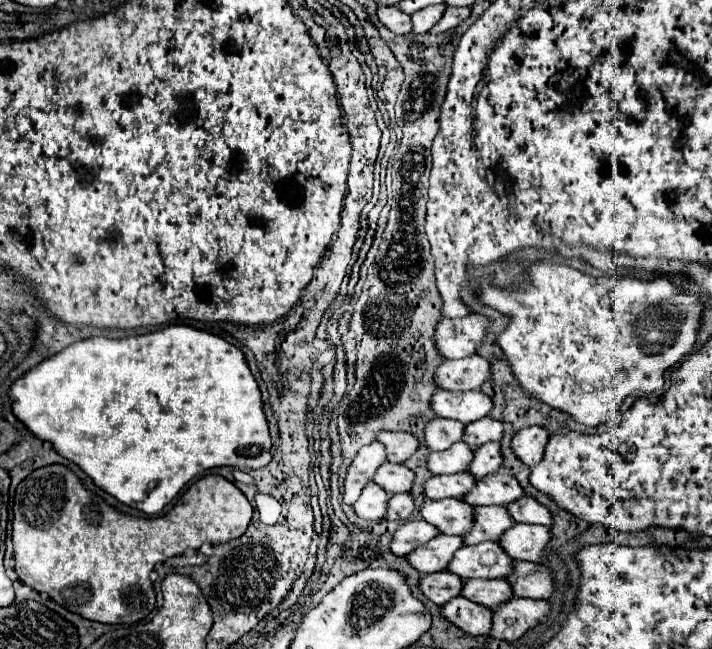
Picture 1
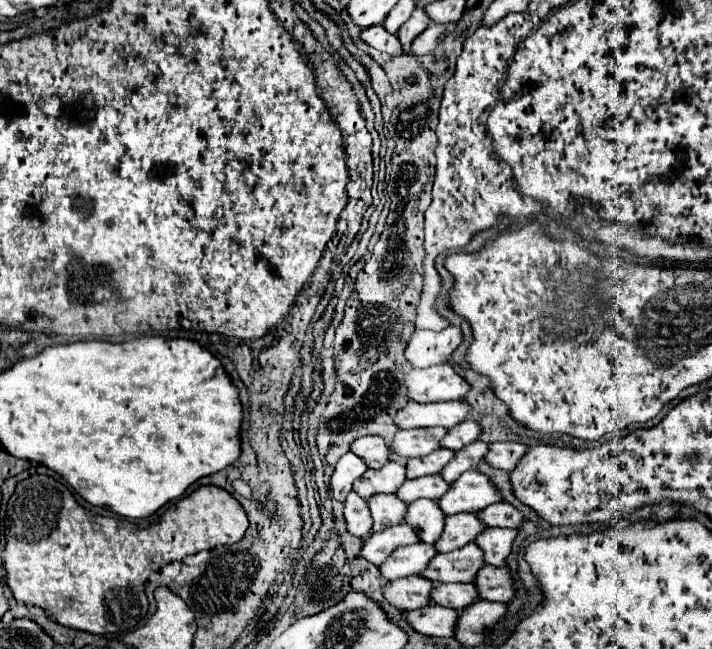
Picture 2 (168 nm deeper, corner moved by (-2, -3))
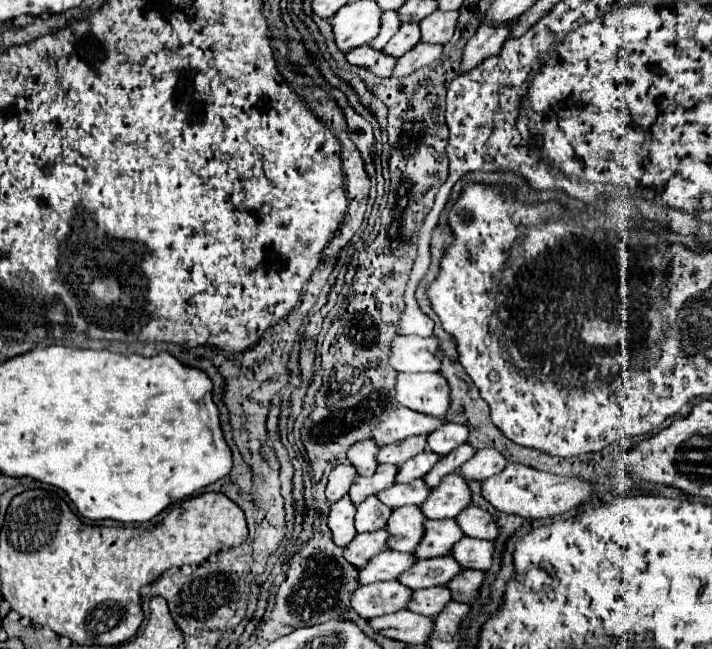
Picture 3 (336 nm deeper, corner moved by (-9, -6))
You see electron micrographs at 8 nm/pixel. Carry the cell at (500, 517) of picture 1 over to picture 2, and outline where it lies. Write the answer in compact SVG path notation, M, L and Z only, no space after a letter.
M457 513L447 517L447 529L443 531L443 539L435 547L439 547L439 553L455 551L473 539L477 539L479 533L483 533L487 525L479 519L477 513Z

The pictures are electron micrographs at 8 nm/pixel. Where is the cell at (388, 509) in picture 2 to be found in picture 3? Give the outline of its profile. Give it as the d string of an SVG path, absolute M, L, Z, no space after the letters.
M376 496L366 498L362 504L356 506L356 516L354 516L354 528L358 532L370 532L370 530L380 530L386 526L386 518L390 516L390 508L382 506Z

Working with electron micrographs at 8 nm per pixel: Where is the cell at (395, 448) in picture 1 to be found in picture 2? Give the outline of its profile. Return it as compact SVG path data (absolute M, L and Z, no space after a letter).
M371 435L371 437L359 437L351 445L351 451L355 455L359 455L373 469L383 467L389 461L389 447L387 447L387 443L385 443L383 437L375 437L375 435Z

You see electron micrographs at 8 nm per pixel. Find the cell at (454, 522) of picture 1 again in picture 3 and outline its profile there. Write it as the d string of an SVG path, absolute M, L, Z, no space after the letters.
M402 506L398 510L392 510L386 522L386 530L390 534L386 540L388 550L412 552L422 538L424 522L426 518L422 518L422 512L418 510L418 506Z

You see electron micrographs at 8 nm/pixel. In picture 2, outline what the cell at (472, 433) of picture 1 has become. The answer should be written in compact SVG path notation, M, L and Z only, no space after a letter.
M465 419L463 423L459 423L459 425L455 425L455 427L449 429L447 439L443 439L443 447L459 451L459 449L463 449L465 445L477 441L477 439L481 437L481 433L483 433L483 427L481 427L477 421Z

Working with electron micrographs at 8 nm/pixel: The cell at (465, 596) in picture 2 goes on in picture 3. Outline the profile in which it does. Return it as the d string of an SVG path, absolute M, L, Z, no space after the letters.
M446 586L422 588L414 590L410 602L406 604L406 610L434 618L434 614L438 614L438 610L442 610L442 606L446 606L448 600L450 600L450 590L446 590Z

